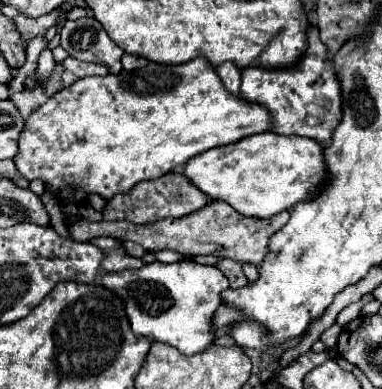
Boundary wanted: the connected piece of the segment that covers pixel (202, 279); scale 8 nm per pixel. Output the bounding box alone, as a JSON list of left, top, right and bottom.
[101,261,229,355]

